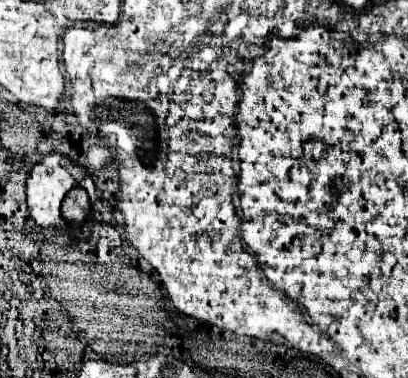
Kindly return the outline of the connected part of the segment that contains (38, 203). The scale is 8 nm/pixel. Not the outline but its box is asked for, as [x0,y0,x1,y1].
[27,152,75,228]

